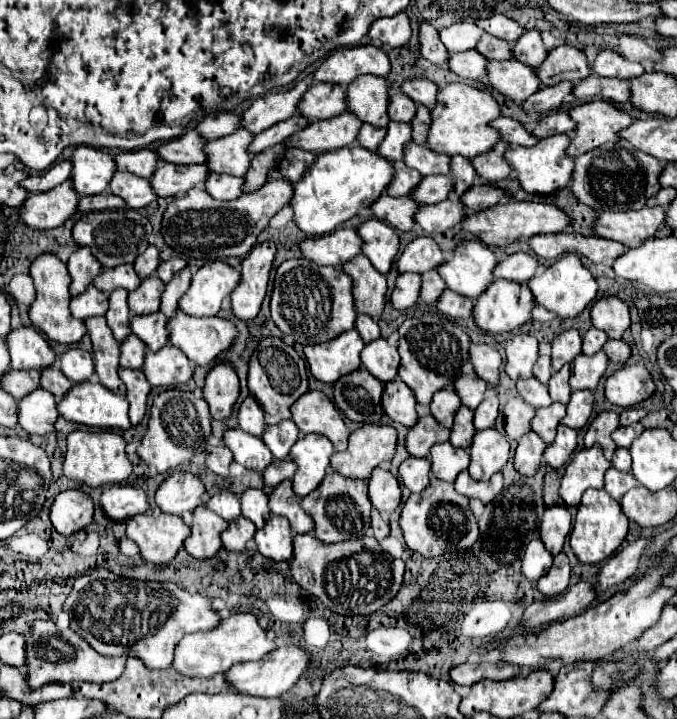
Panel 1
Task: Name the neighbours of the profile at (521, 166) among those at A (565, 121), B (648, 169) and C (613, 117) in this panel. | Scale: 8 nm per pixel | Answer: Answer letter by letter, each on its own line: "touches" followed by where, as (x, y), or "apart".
A: touches (555, 133)
B: touches (572, 173)
C: touches (567, 147)

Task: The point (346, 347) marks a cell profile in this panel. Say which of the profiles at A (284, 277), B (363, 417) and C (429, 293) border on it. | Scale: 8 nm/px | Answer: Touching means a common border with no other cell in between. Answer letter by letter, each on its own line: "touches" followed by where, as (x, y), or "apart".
A: touches (330, 339)
B: touches (347, 374)
C: apart

